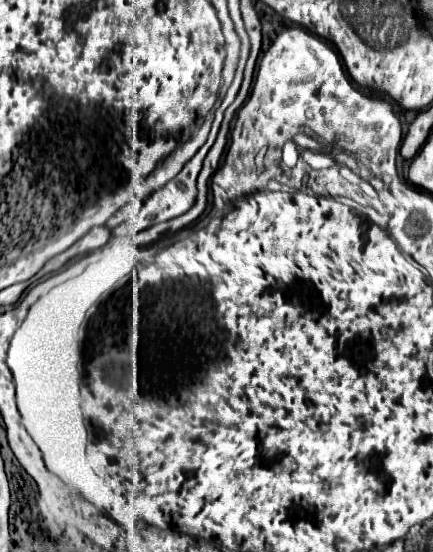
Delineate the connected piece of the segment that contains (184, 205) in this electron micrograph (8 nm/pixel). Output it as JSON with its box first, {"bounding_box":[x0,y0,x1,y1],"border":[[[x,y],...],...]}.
{"bounding_box":[138,118,220,230],"border":[[[216,118],[206,144],[182,168],[180,176],[176,176],[176,180],[170,180],[168,184],[164,184],[164,188],[160,188],[148,196],[148,200],[144,202],[140,216],[138,216],[138,230],[146,230],[152,224],[176,218],[192,208],[192,204],[196,200],[196,178],[202,170],[202,162],[204,162],[208,150],[212,148],[212,144],[216,140],[218,128],[220,128],[220,124]]]}

